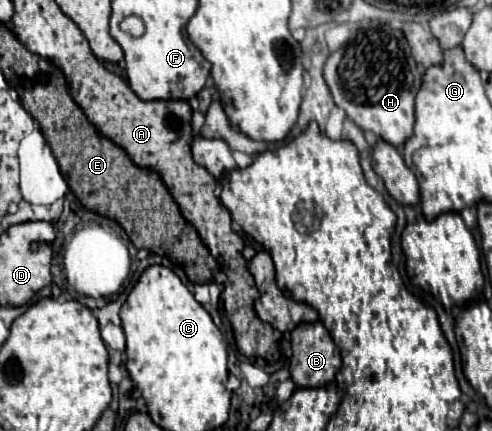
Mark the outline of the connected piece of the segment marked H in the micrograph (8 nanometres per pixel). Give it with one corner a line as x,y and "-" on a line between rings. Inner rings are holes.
379,23
353,27
347,43
329,55
323,75
335,105
345,109
347,117
363,131
375,133
393,147
403,147
413,135
415,97
421,89
423,75
401,31

